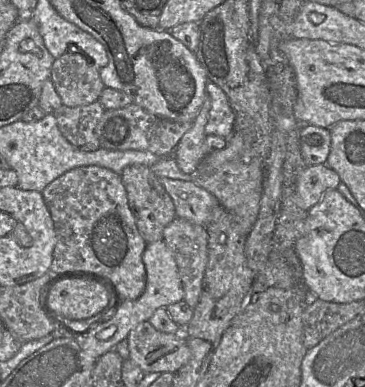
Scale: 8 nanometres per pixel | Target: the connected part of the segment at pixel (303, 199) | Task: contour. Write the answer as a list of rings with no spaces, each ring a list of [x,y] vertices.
[[[327,164],[306,166],[296,179],[292,201],[299,209],[308,212],[327,191],[338,189],[340,183],[338,173]]]

